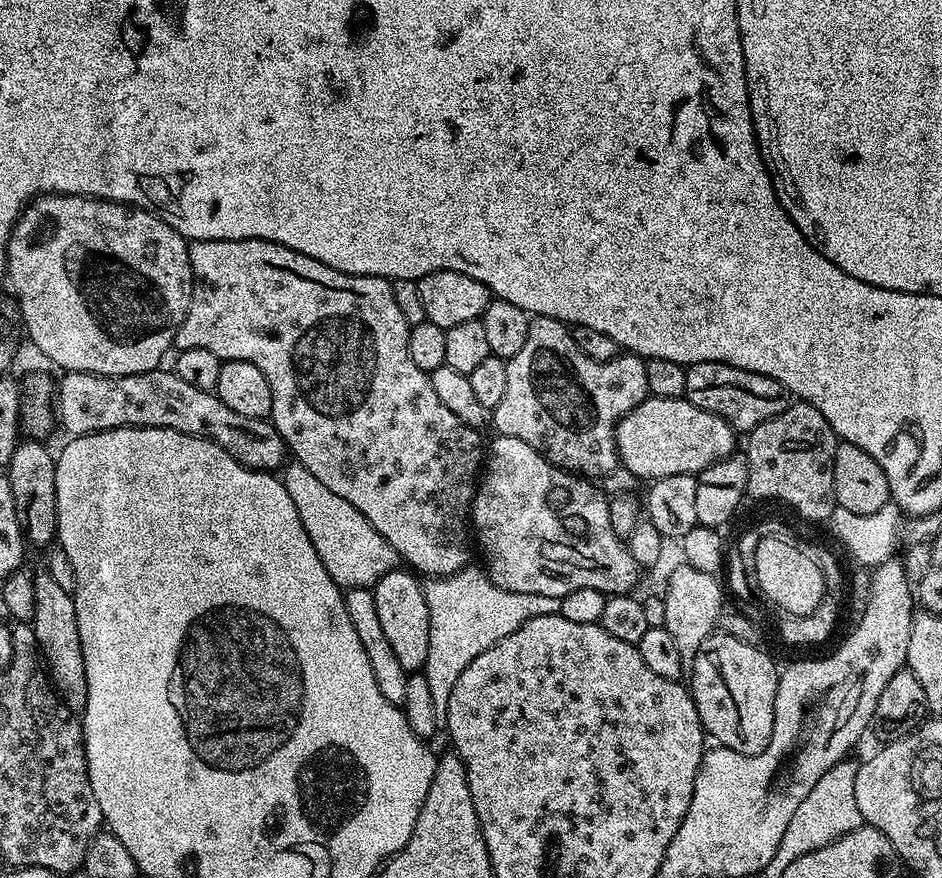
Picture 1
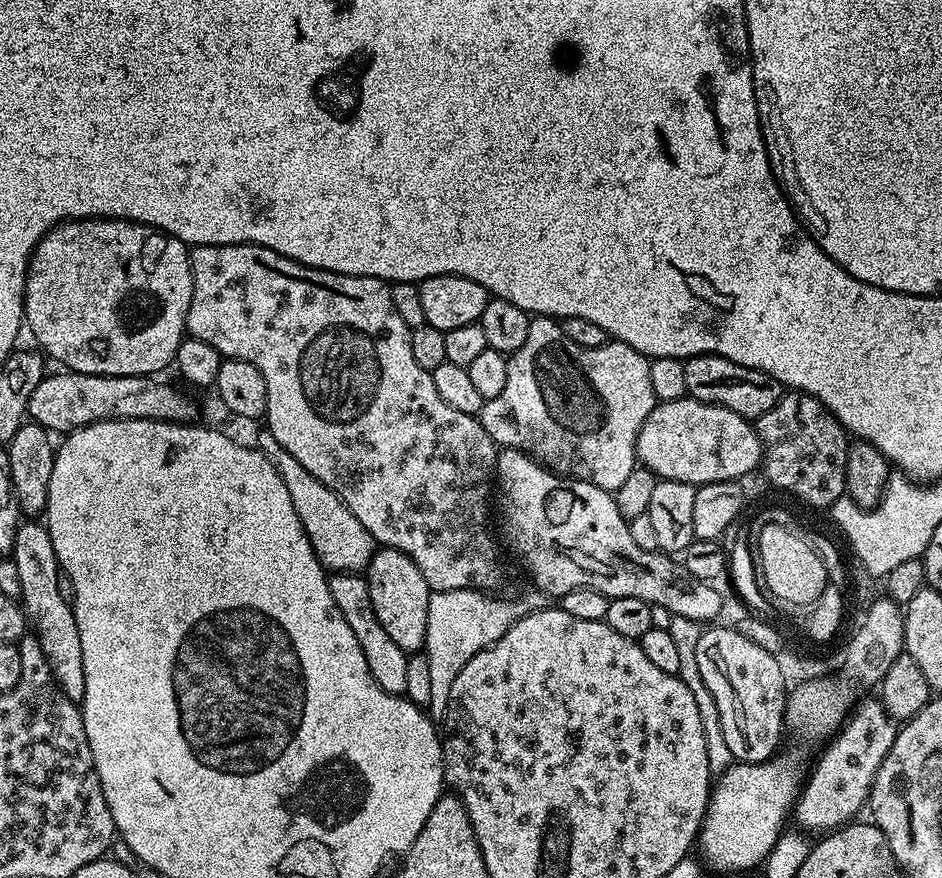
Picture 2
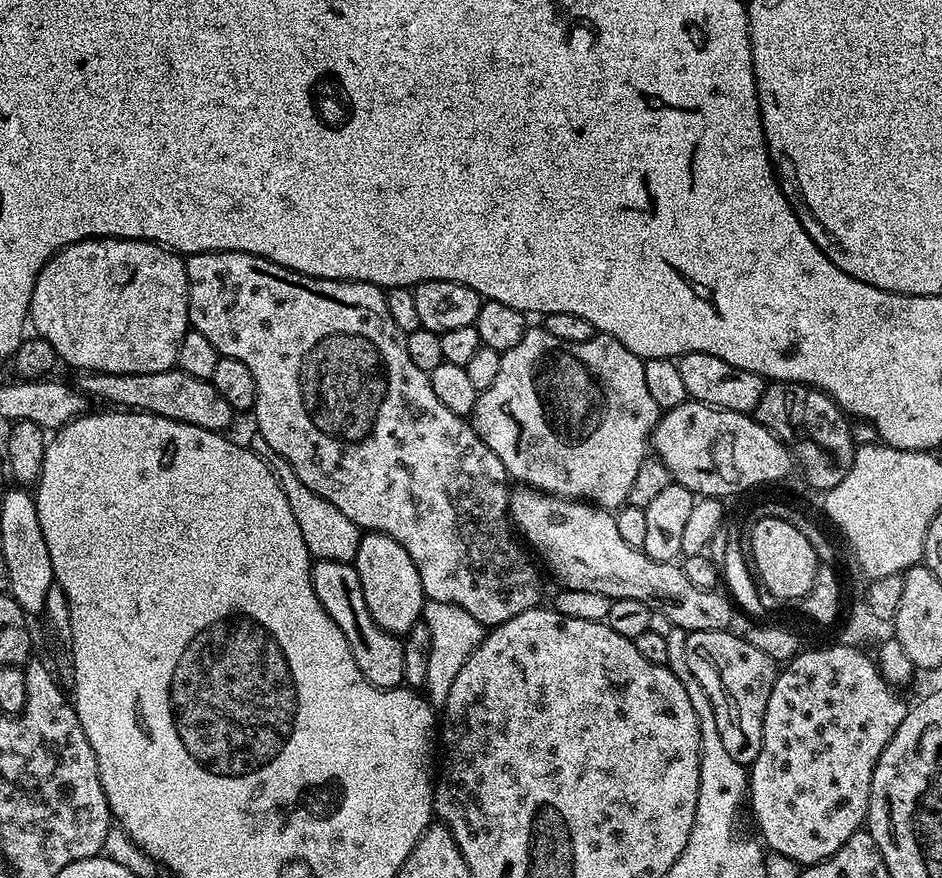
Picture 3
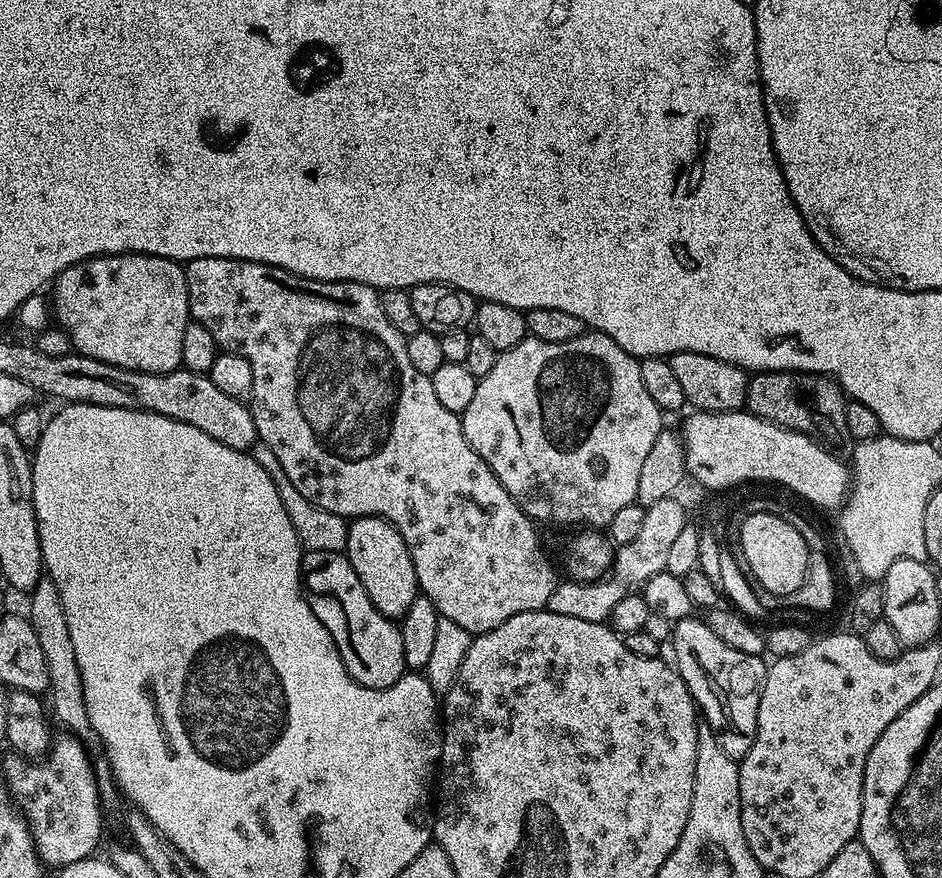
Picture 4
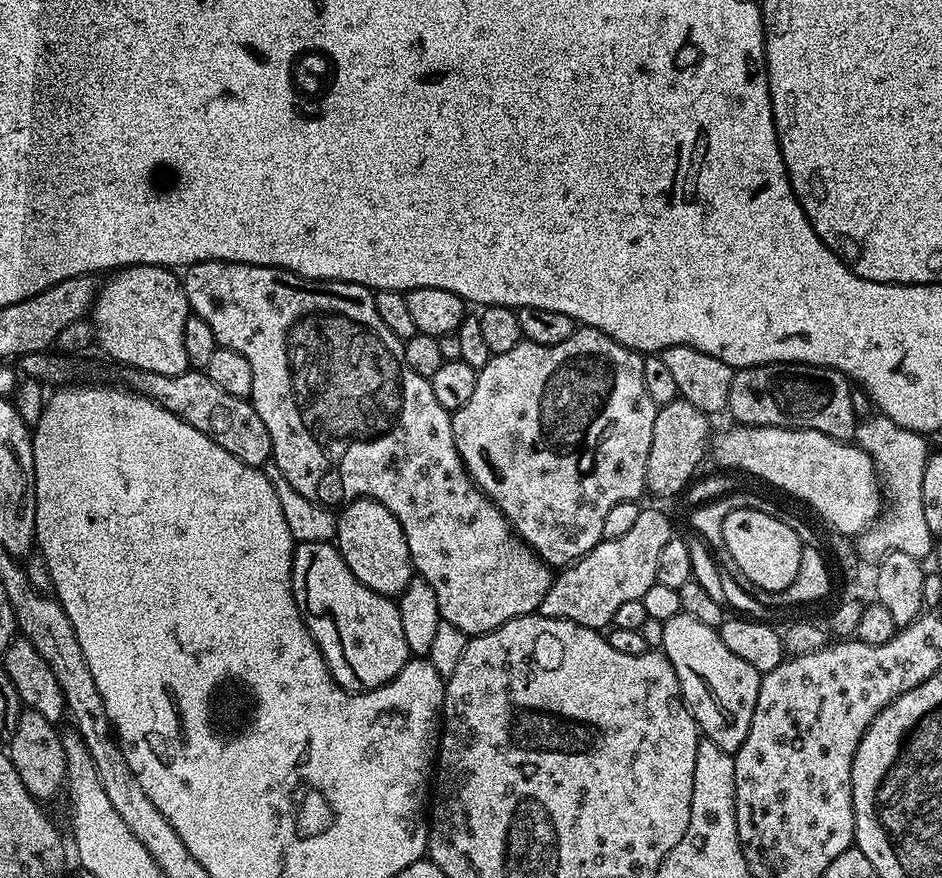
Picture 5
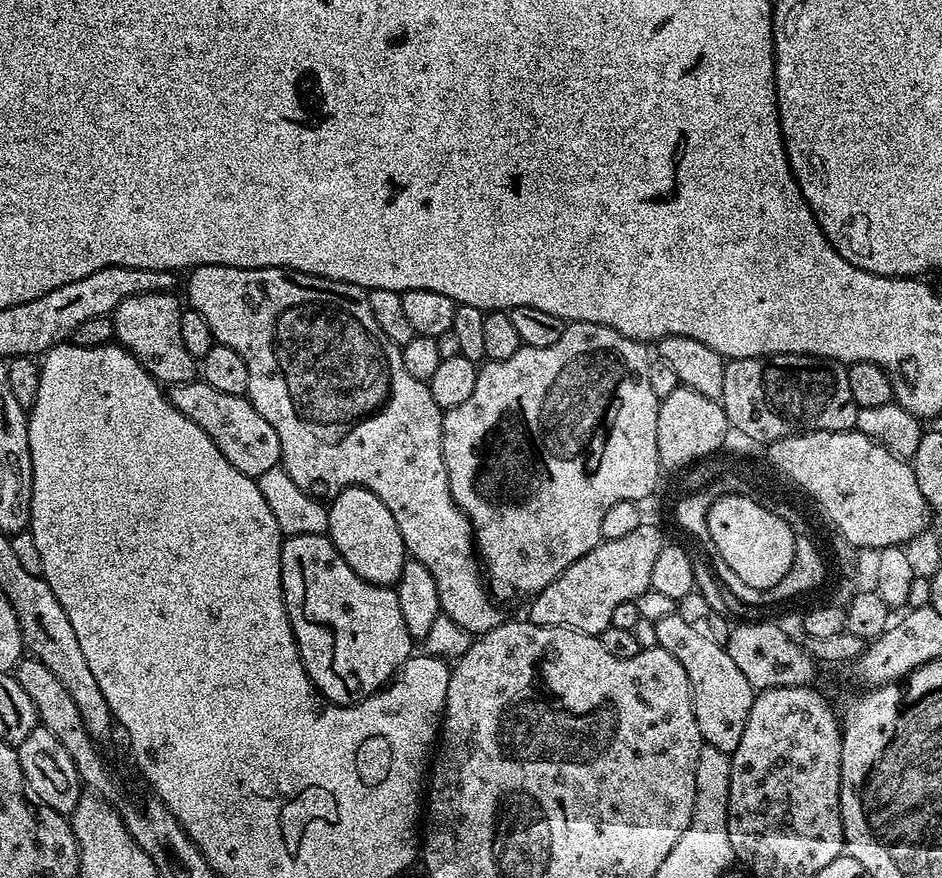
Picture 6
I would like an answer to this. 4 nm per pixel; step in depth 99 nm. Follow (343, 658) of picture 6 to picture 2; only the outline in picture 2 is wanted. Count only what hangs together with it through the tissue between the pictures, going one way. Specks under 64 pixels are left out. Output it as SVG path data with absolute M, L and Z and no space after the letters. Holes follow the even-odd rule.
M350 572L332 574L327 579L330 594L334 598L338 610L342 610L342 618L346 618L346 622L350 622L350 630L354 630L354 638L358 638L358 646L362 648L362 654L366 654L366 666L378 682L378 686L382 686L382 690L393 694L406 693L406 666L409 653L401 650L390 639L390 634L386 634L386 630L382 630L382 622L378 622L378 618L374 614L374 606L370 602L367 579L363 575Z

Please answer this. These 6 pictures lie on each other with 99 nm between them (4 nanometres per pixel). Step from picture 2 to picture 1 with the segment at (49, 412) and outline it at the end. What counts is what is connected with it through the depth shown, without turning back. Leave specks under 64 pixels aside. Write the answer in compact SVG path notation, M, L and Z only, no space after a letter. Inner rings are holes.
M157 370L133 376L95 376L89 372L64 372L60 385L54 388L54 416L69 437L85 436L88 432L105 432L115 428L169 428L191 436L207 436L222 450L230 453L240 464L261 470L283 469L290 453L278 430L267 419L246 418L246 414L234 414L226 402L222 402L215 392L198 390L190 382L182 382L175 371Z

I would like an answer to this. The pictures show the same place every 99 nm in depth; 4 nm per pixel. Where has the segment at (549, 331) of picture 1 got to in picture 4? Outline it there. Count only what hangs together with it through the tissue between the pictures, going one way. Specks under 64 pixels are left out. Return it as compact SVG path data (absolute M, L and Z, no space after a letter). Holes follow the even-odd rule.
M588 330L584 335L570 342L546 342L526 338L518 342L518 346L499 353L493 368L490 369L490 374L477 379L474 398L460 416L460 425L466 442L470 442L470 446L486 462L486 466L494 470L498 482L506 486L514 502L532 521L539 522L541 525L542 523L580 524L576 526L583 526L588 530L604 530L614 518L614 514L622 510L622 506L636 503L638 473L642 471L642 461L646 458L646 453L650 451L650 446L654 446L654 438L658 438L662 430L660 419L662 419L661 410L658 406L654 406L654 398L650 398L645 384L642 383L640 360L631 356L626 350L622 350L622 346L618 346L618 342L614 342L606 334Z

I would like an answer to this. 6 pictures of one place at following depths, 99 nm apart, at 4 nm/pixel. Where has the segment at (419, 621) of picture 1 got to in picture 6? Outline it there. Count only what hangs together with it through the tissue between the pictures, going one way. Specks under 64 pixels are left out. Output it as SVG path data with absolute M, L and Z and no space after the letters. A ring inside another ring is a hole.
M359 486L345 488L331 501L328 508L328 530L326 533L334 547L346 558L350 570L371 584L392 586L399 581L406 549L404 539L394 522L394 514L374 493Z

